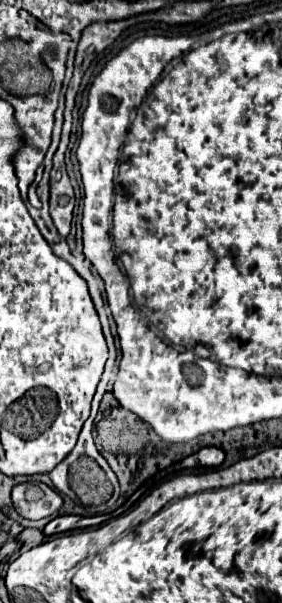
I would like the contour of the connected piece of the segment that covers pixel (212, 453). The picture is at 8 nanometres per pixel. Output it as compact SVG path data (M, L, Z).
M202 447L196 453L196 459L202 467L218 467L224 461L224 451L218 447Z

